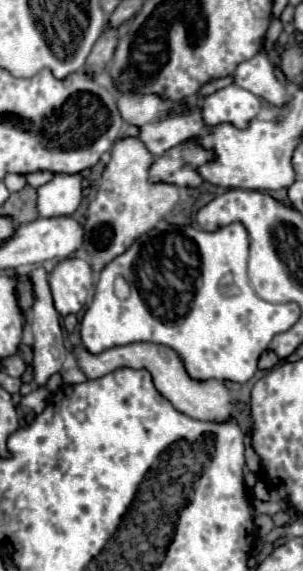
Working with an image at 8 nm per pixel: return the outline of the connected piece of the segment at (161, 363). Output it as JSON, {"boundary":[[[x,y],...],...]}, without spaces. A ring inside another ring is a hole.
{"boundary":[[[129,343],[129,345],[119,345],[111,347],[103,353],[89,353],[83,347],[73,347],[71,355],[77,361],[77,367],[87,375],[87,379],[99,379],[101,375],[107,375],[109,371],[115,371],[119,367],[131,367],[131,369],[147,369],[153,375],[153,383],[157,391],[171,401],[171,405],[193,417],[193,419],[207,419],[207,421],[225,421],[229,417],[237,415],[237,405],[233,403],[229,391],[225,385],[217,379],[207,379],[207,381],[195,381],[187,375],[185,365],[181,357],[165,345],[155,345],[155,343]]]}

